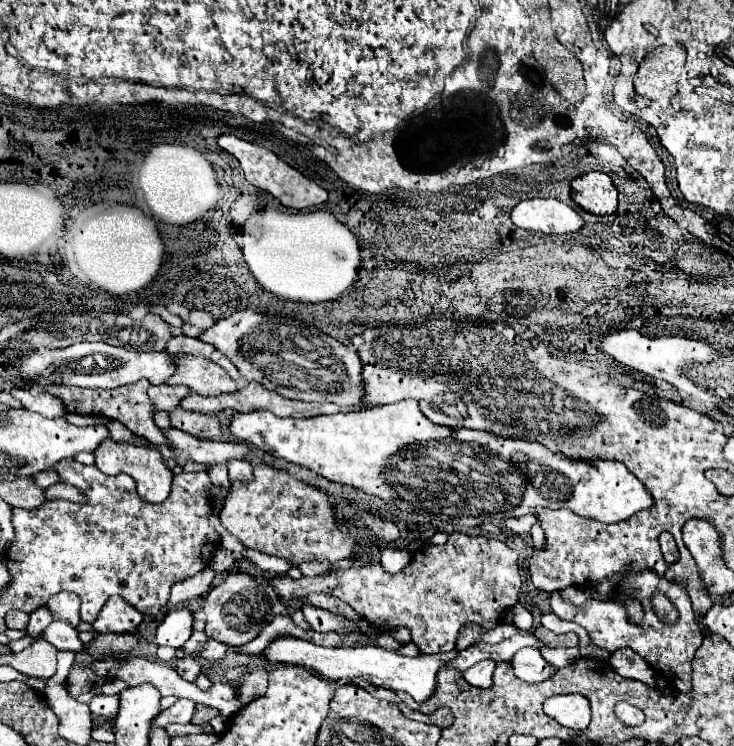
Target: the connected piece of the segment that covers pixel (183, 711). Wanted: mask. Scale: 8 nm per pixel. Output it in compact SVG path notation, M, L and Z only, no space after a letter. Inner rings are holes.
M178 700L174 706L166 708L154 722L152 726L160 726L160 728L166 728L168 724L188 724L192 720L192 714L194 714L194 702L192 700Z

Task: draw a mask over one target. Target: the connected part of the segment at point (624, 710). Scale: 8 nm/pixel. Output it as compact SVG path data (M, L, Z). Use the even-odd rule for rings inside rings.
M618 702L616 712L618 712L618 718L622 718L622 722L626 722L628 726L636 726L644 718L644 714L638 708L634 708L634 706L626 704L626 702Z

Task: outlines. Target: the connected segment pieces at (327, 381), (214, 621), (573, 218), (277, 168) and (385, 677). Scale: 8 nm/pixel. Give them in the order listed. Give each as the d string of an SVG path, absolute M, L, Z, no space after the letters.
M240 310L216 322L198 338L222 352L238 368L242 378L248 382L256 380L280 396L304 402L334 402L342 408L358 406L358 398L362 398L362 364L354 346L338 340L332 342L328 334L314 326L272 320L254 310Z
M244 572L228 574L222 584L214 586L208 592L202 610L206 614L206 634L228 646L244 646L254 640L276 614L288 614L286 604L268 580L258 582L254 576Z
M532 198L512 210L512 222L518 228L542 234L568 234L584 226L582 216L568 204L554 198Z
M222 134L218 136L218 146L226 152L230 152L242 166L244 174L246 174L246 180L260 188L260 190L266 190L268 194L272 194L276 200L280 200L284 206L288 208L296 208L296 210L302 210L302 208L308 208L308 206L316 206L316 204L322 204L328 194L324 188L320 188L318 184L314 184L312 180L308 180L306 176L302 176L296 168L288 166L284 160L280 160L274 152L258 146L258 144L252 144L252 142L246 142L246 140L240 140L236 136L230 136L230 134Z
M280 638L274 640L270 650L266 650L266 658L270 662L284 662L284 664L296 664L306 666L322 674L330 680L352 680L352 678L364 678L374 686L390 688L390 690L402 690L408 692L416 702L426 702L436 694L436 672L440 668L440 654L424 654L418 652L418 656L402 656L398 652L384 650L380 646L366 646L366 648L326 648L316 646L308 640L294 640L294 638Z

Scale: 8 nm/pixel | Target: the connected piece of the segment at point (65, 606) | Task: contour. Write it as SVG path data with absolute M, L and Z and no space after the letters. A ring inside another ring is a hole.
M60 592L54 598L50 598L50 602L46 606L52 612L54 620L62 620L62 622L72 624L72 628L78 628L78 624L80 624L80 602L78 602L76 594Z

